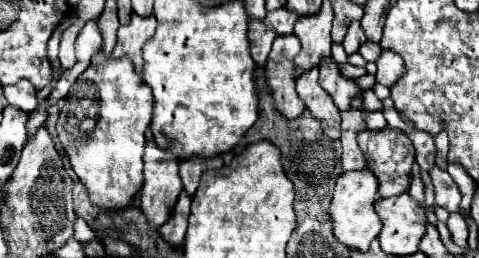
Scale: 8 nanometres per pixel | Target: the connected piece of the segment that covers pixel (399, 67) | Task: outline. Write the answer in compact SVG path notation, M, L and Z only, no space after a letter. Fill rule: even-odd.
M382 50L380 58L376 60L376 66L378 66L378 72L376 72L376 82L384 84L384 86L392 86L394 80L398 80L404 72L404 62L402 58L396 54L396 52L390 52L390 50Z

